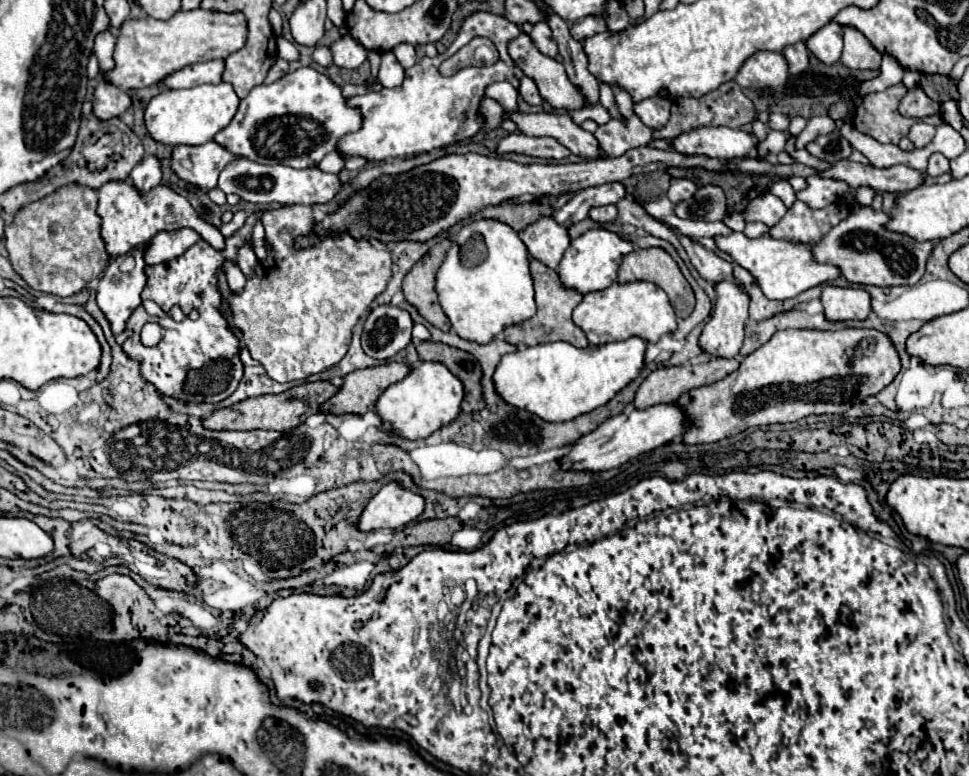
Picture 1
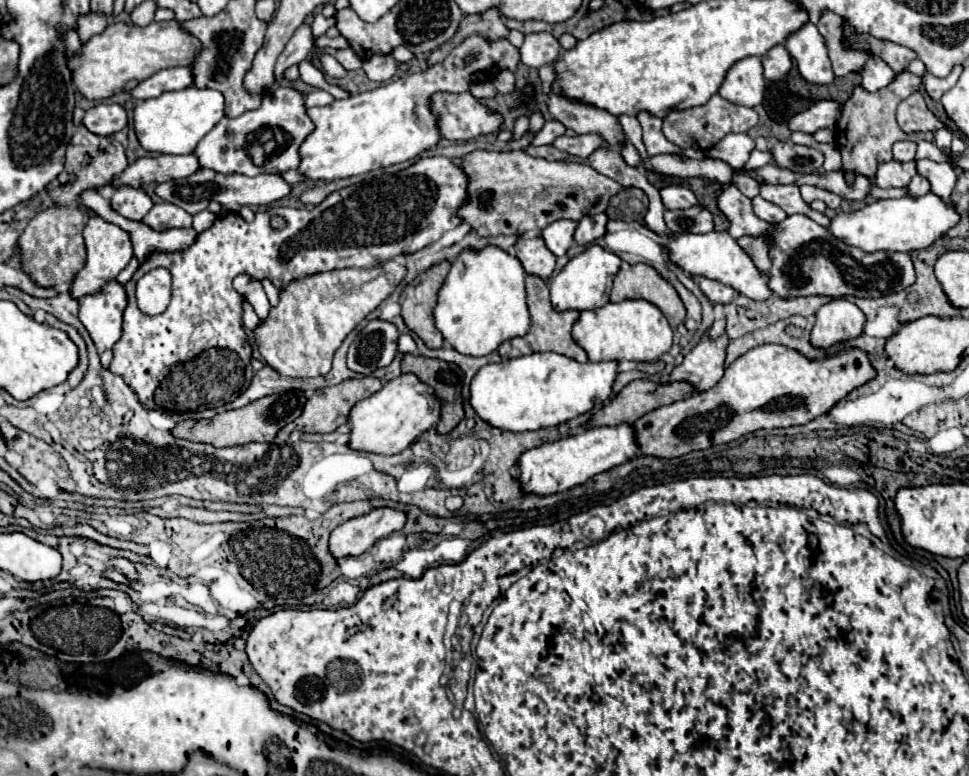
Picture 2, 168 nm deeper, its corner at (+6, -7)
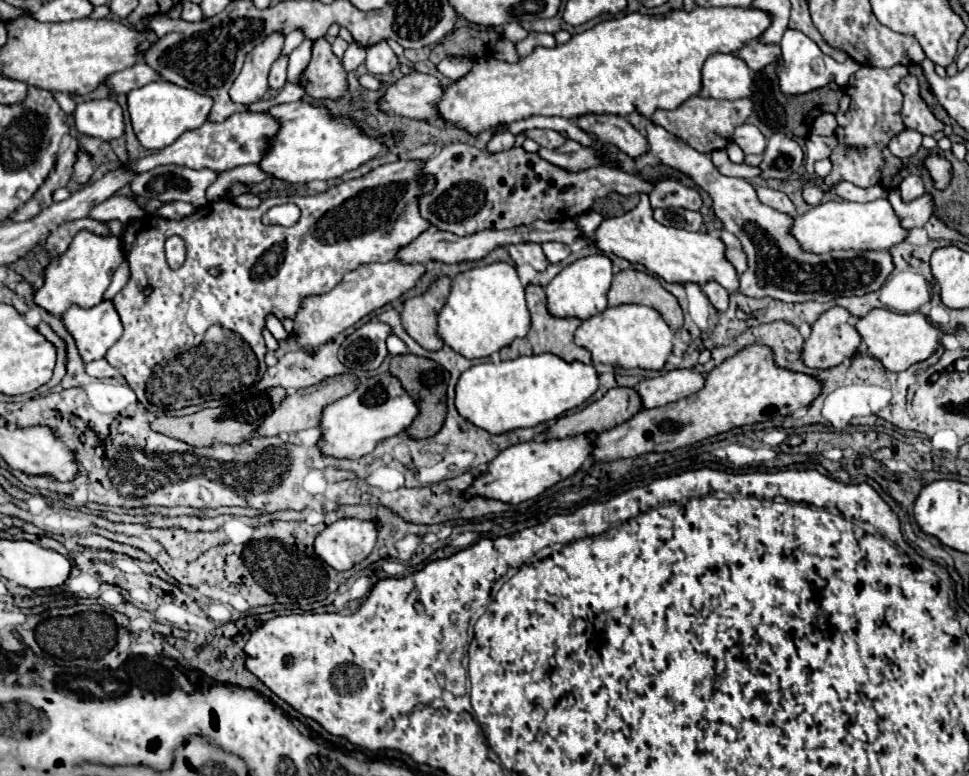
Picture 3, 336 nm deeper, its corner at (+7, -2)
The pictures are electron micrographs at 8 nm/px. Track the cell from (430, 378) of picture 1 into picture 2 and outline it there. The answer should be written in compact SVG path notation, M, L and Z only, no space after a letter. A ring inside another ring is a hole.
M403 373L393 381L387 381L381 391L375 395L363 399L357 403L349 415L351 425L351 441L349 445L357 451L367 453L383 453L383 455L395 455L407 449L417 437L421 437L425 431L435 427L439 423L439 399L435 391L423 383L413 373Z

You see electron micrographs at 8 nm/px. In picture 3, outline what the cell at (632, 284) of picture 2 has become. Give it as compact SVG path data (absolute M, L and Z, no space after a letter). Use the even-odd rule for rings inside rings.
M622 270L614 274L612 288L608 292L608 306L620 304L644 304L660 312L666 324L676 332L682 328L682 308L678 300L660 286L660 282L638 270Z

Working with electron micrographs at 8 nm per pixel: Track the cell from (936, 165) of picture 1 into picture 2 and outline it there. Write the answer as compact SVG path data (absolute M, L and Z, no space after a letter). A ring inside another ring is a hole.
M917 173L917 175L911 179L911 183L907 185L907 189L909 189L909 195L925 195L925 193L929 193L931 185L929 185L929 181L927 181L923 175Z

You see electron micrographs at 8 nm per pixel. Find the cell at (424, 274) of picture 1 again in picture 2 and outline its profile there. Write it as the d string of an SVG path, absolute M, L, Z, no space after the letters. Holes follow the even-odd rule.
M441 261L423 271L421 275L417 275L413 283L401 291L399 303L403 321L411 331L415 331L425 341L427 347L443 345L443 335L433 325L433 307L437 301L437 291L445 275L449 273L449 267L451 267L449 261Z

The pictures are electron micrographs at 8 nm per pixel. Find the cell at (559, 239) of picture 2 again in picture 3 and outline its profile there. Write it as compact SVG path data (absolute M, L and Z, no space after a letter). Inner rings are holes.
M546 242L542 248L544 248L544 254L546 254L550 264L558 264L570 254L570 248L566 244L560 244L560 242Z

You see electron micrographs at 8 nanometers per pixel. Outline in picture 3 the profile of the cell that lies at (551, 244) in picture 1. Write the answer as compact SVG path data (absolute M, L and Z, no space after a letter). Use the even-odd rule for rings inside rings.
M512 244L506 248L510 258L514 260L514 264L522 266L522 264L530 264L534 270L546 270L548 266L548 260L544 258L544 252L542 252L542 246L540 244Z

